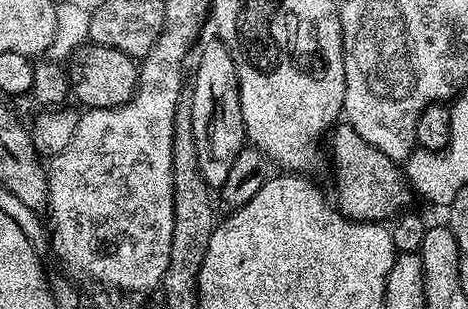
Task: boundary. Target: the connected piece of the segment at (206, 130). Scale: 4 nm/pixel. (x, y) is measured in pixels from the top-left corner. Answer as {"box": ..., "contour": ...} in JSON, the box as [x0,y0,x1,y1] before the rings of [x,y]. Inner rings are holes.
{"box":[189,39,247,190],"contour":[[[211,39],[202,49],[202,55],[198,61],[198,71],[193,72],[194,95],[189,96],[190,110],[192,111],[192,131],[196,139],[196,151],[200,159],[200,171],[206,182],[210,184],[211,190],[221,190],[228,179],[228,171],[232,171],[232,163],[236,163],[236,155],[247,144],[246,128],[240,111],[240,91],[238,90],[238,72],[236,63],[223,41]]]}

